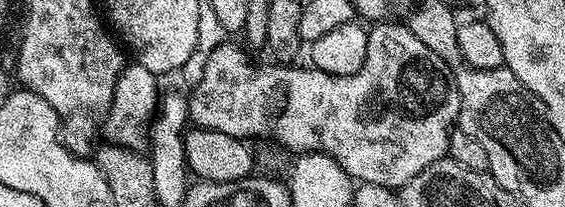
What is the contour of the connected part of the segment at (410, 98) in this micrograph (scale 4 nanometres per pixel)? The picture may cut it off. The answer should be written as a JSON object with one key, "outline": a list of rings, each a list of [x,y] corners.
{"outline":[[[380,22],[369,31],[366,62],[362,62],[362,70],[358,70],[353,76],[332,76],[328,72],[323,72],[321,68],[311,66],[296,68],[297,66],[281,66],[276,62],[271,62],[272,64],[268,64],[256,72],[255,66],[248,61],[247,54],[249,55],[249,53],[243,47],[240,49],[238,45],[231,44],[231,42],[222,43],[210,53],[206,62],[206,70],[202,70],[202,78],[191,89],[192,92],[188,96],[188,119],[195,127],[222,130],[222,134],[230,134],[243,141],[247,141],[248,136],[269,136],[270,139],[285,144],[292,154],[323,152],[325,156],[334,158],[334,162],[338,162],[342,166],[342,170],[346,170],[346,174],[352,177],[353,181],[399,190],[422,169],[448,156],[448,139],[453,134],[454,125],[460,114],[460,95],[453,69],[451,67],[448,69],[448,64],[444,61],[447,59],[441,53],[430,50],[430,46],[418,42],[418,38],[414,38],[414,34],[408,27],[403,23],[398,23],[400,22]]]}

